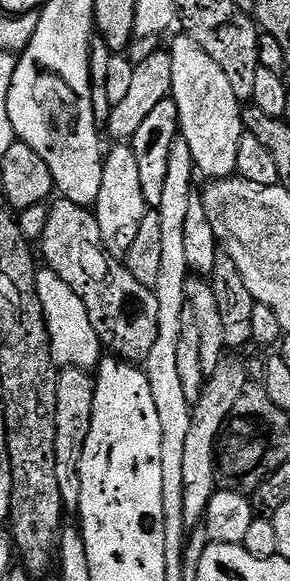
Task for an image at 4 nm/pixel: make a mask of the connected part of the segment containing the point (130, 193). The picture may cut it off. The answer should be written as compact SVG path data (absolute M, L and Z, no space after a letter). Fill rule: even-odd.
M115 145L112 151L106 152L101 173L101 193L97 193L93 210L101 229L103 248L114 259L126 260L129 248L137 238L137 229L141 229L141 221L145 221L149 210L145 193L141 193L141 173L137 170L137 157L131 152L130 146Z

